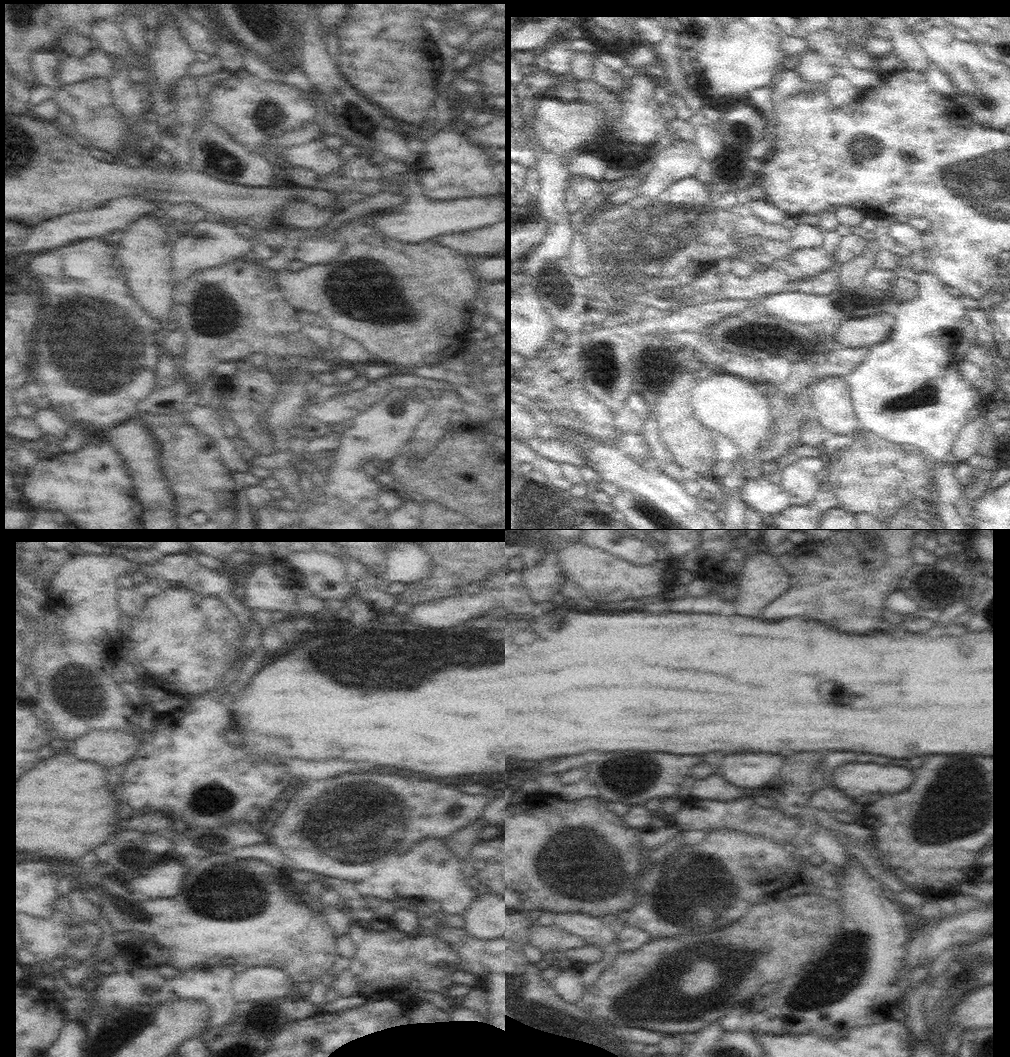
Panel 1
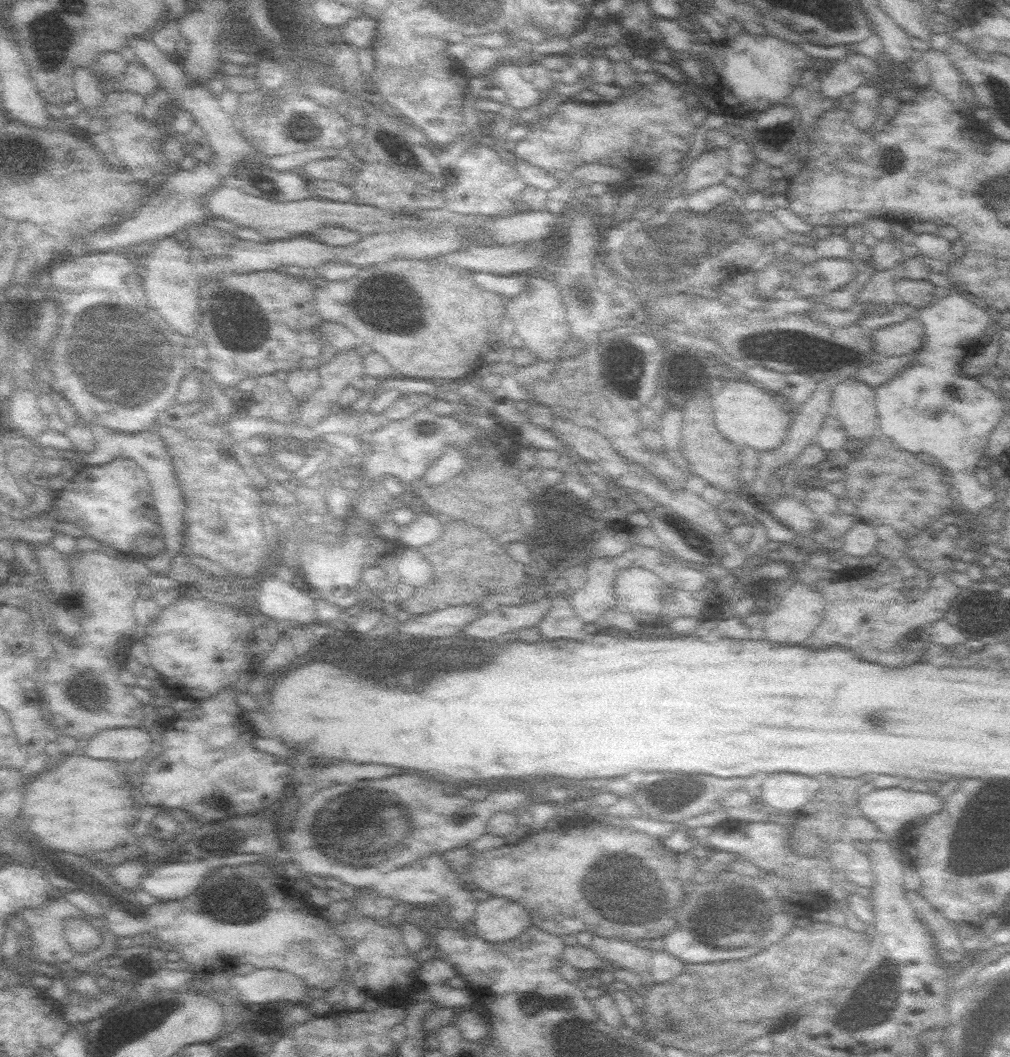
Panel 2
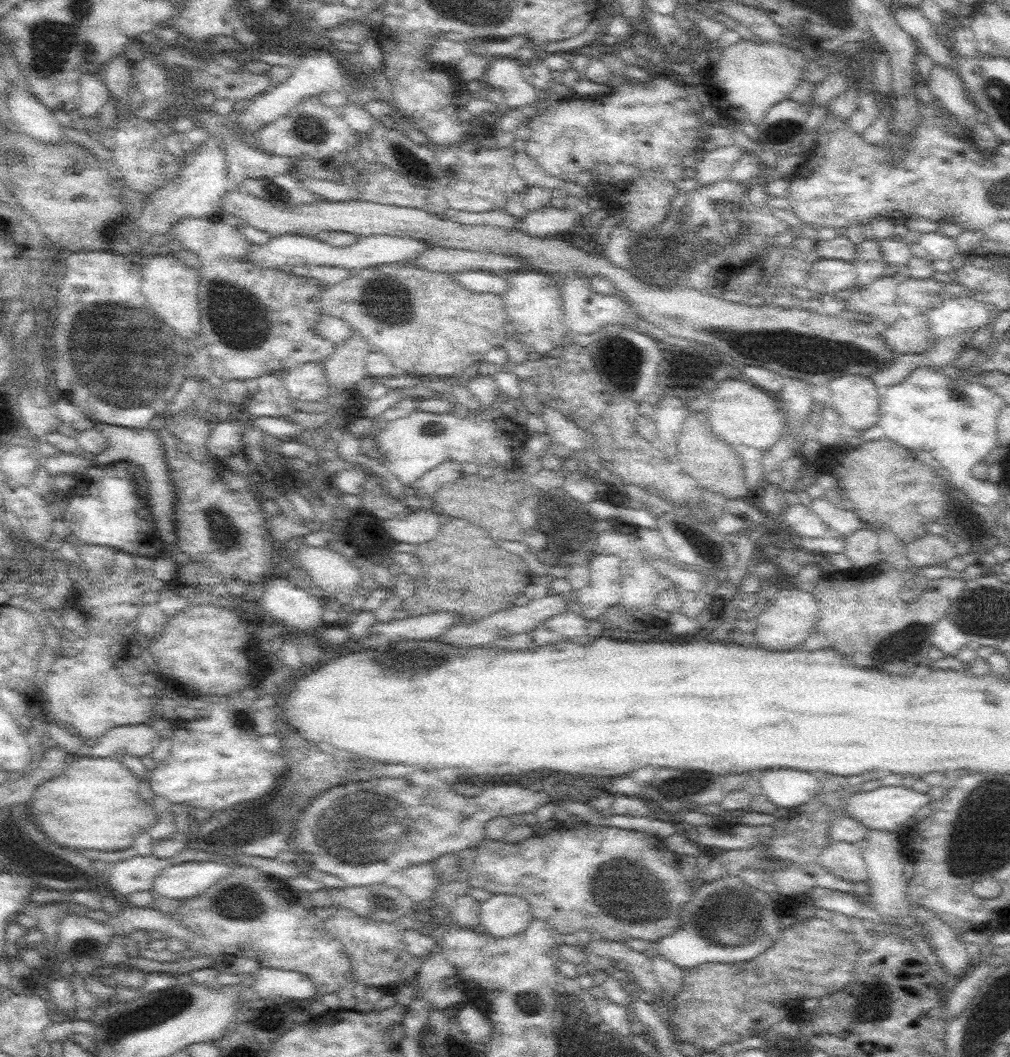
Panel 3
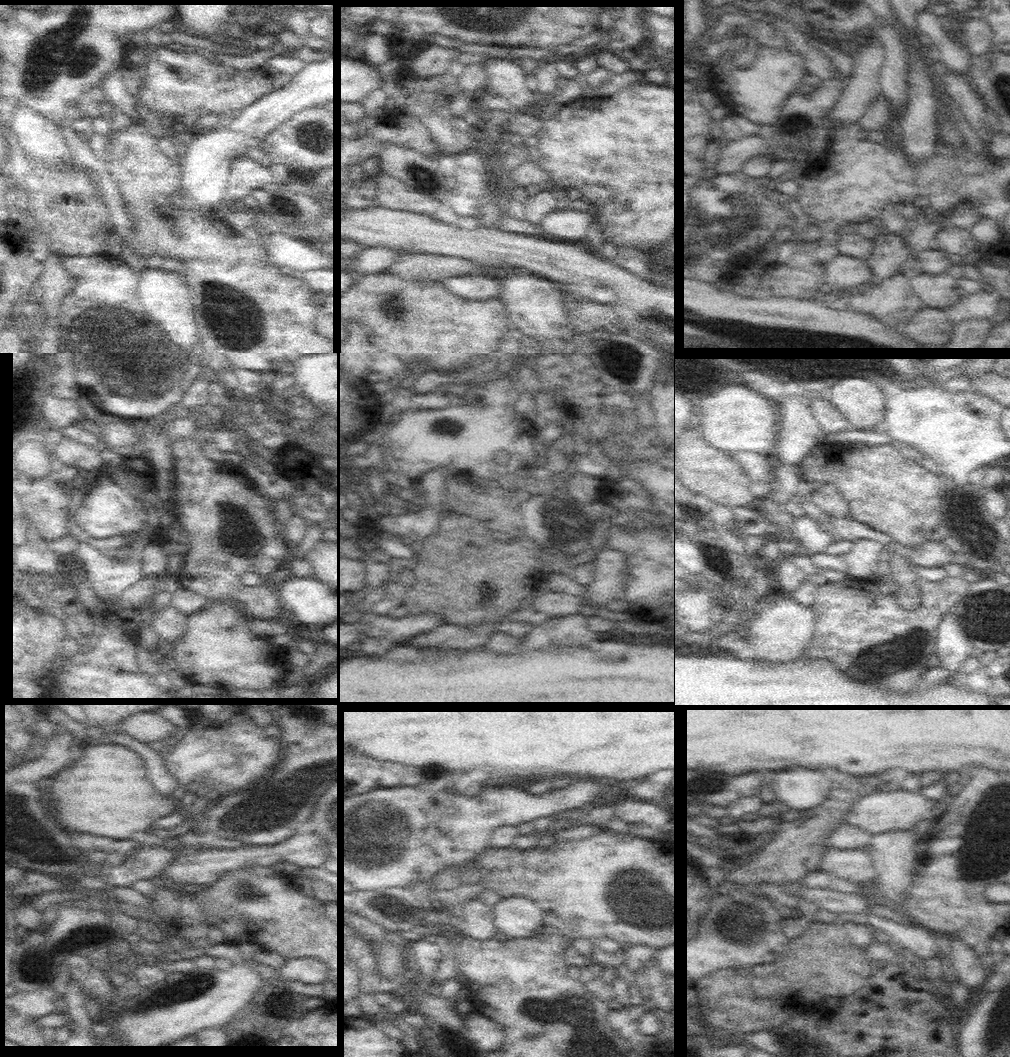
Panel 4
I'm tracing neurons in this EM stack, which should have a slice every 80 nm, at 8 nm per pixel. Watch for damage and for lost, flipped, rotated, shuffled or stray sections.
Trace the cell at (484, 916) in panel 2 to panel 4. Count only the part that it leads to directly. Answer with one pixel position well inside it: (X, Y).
(516, 919)

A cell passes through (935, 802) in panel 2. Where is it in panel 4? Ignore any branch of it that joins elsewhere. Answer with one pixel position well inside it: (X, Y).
(881, 812)

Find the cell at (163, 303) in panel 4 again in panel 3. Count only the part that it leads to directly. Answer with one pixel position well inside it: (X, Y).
(171, 288)

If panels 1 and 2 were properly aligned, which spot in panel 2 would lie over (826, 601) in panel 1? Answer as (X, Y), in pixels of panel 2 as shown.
(868, 628)

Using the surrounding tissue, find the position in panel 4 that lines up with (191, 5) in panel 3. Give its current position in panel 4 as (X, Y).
(187, 10)

